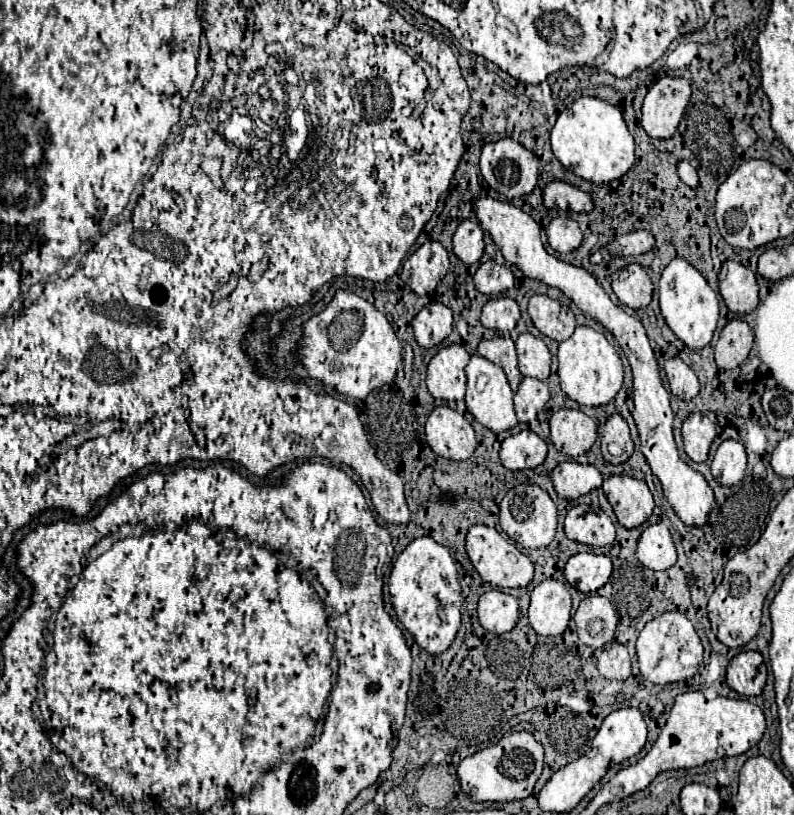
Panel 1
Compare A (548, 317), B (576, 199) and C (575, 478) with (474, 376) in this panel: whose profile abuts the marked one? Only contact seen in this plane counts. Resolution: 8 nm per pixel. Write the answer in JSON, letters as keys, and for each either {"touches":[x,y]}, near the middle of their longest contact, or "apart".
{"A":"apart","B":"apart","C":"apart"}

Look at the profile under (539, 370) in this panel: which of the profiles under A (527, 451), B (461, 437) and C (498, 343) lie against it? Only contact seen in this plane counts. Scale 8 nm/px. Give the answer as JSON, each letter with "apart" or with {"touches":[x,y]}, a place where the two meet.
{"A":"apart","B":"apart","C":{"touches":[517,359]}}

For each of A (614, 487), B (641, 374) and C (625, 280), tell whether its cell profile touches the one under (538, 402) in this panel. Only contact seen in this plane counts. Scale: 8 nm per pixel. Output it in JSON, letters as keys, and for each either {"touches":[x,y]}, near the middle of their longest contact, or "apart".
{"A":"apart","B":"apart","C":"apart"}

